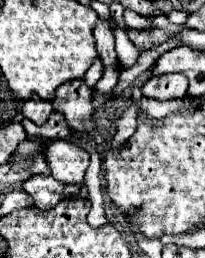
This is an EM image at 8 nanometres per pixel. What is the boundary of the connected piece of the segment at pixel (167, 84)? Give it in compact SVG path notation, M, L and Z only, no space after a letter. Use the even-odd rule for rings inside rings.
M161 74L147 80L143 86L143 96L155 98L159 102L187 96L187 78L183 74Z

